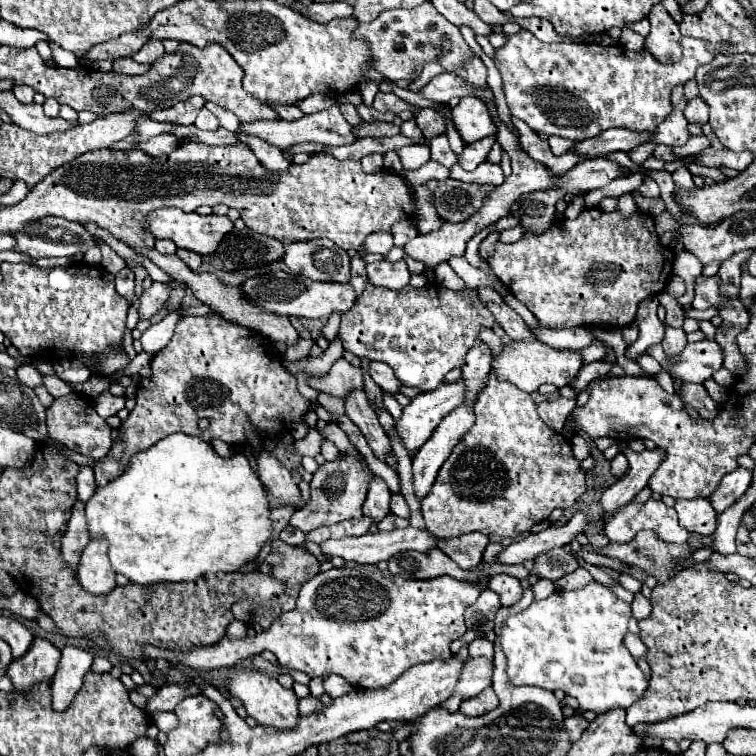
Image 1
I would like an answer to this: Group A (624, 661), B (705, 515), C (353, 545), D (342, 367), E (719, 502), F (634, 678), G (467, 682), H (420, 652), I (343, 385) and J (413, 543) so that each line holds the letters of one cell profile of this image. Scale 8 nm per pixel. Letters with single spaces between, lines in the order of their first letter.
A F
B
C J
D I
E
G
H

